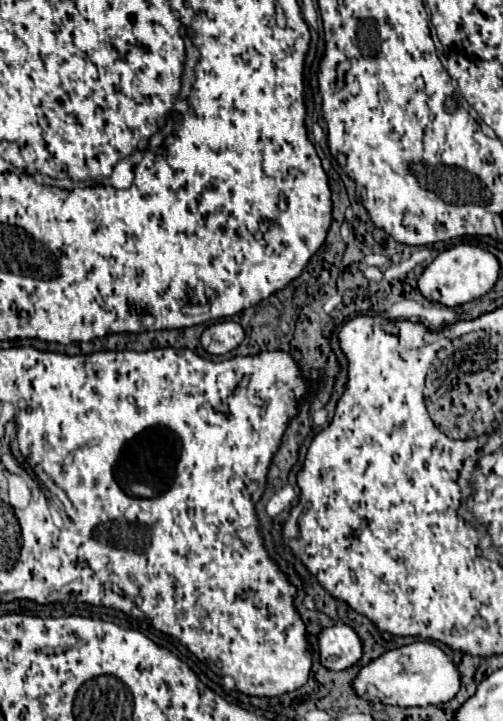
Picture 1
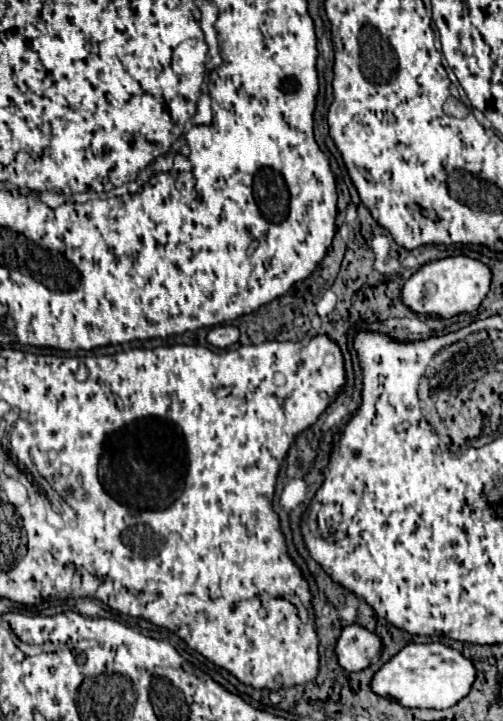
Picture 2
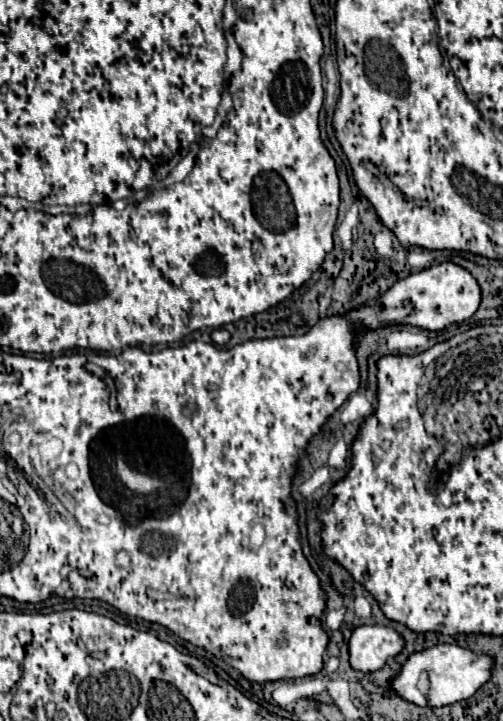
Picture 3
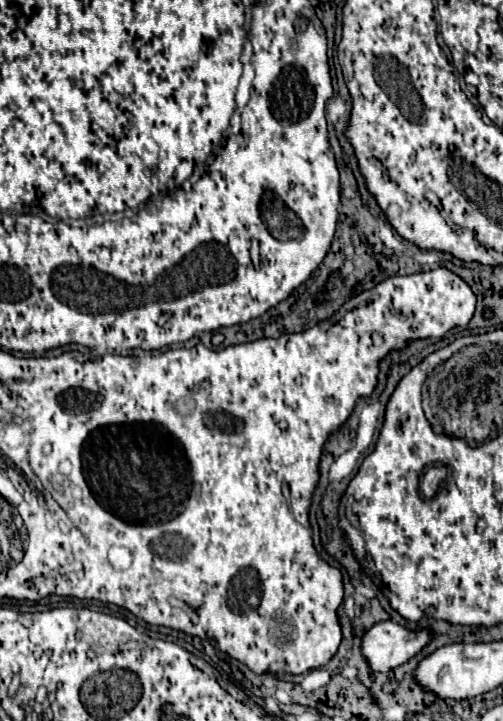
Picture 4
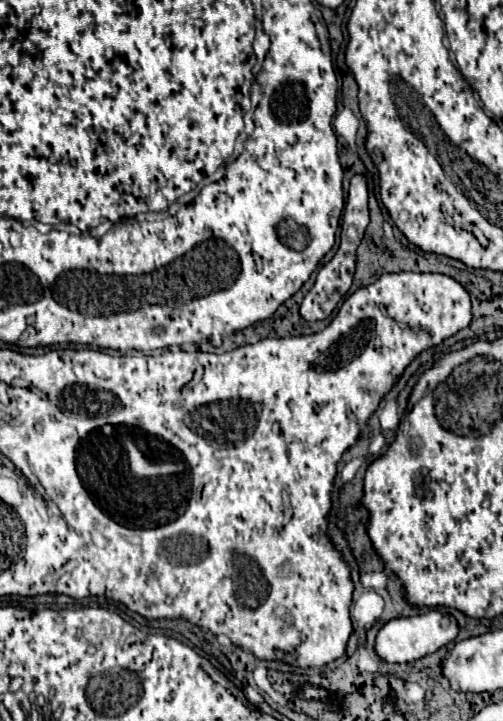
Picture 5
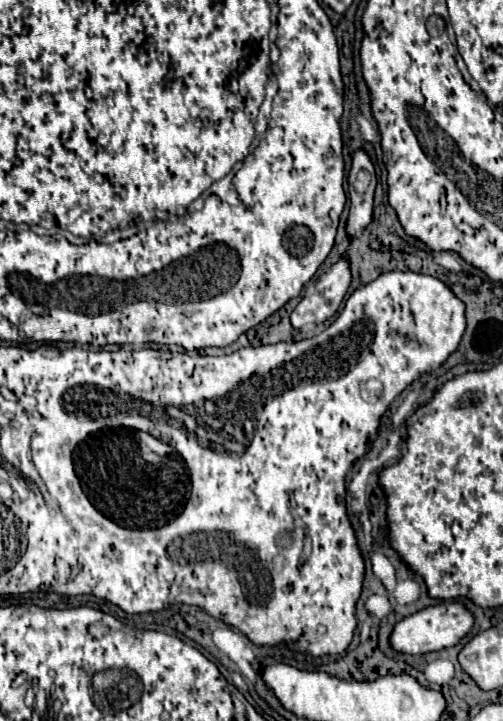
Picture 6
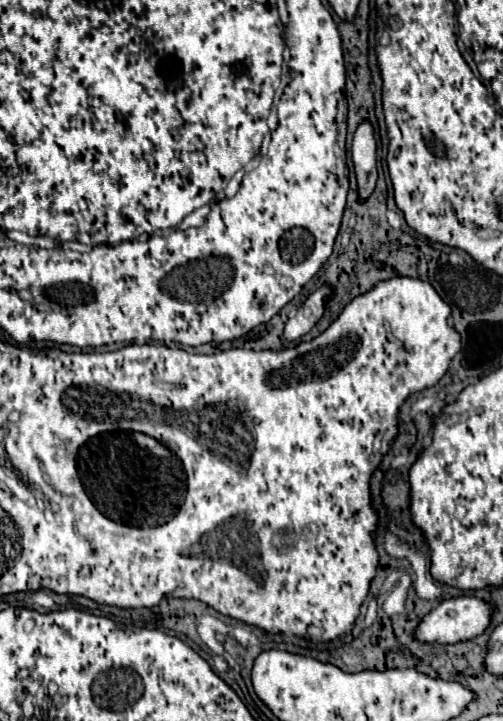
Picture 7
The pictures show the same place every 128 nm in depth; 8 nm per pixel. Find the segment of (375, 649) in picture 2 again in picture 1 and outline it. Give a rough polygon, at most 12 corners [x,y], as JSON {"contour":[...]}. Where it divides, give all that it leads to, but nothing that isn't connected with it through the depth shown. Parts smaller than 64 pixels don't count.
{"contour":[[346,624],[324,628],[320,662],[346,670],[362,658],[362,640]]}

